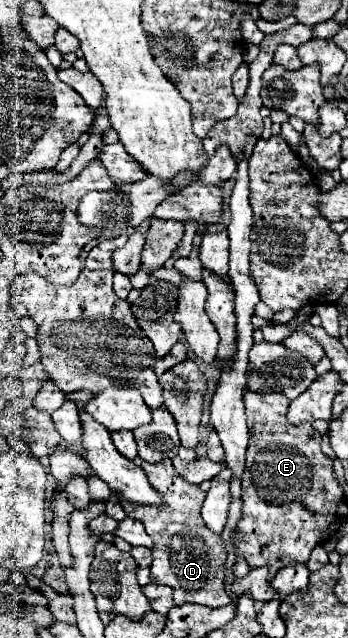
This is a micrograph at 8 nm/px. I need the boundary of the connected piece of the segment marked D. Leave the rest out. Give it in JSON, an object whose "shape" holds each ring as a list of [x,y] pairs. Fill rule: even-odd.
{"shape":[[[161,460],[157,464],[143,462],[141,468],[149,476],[151,486],[165,496],[165,506],[141,506],[121,498],[121,504],[127,516],[137,518],[147,528],[147,534],[153,538],[153,564],[151,574],[155,584],[167,584],[173,588],[175,604],[203,604],[209,608],[227,606],[231,602],[229,594],[223,588],[223,570],[225,570],[225,546],[219,534],[207,530],[201,520],[201,506],[205,492],[199,486],[185,482],[173,468],[171,460]]]}

